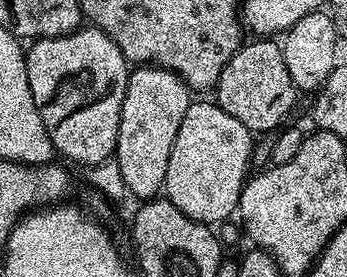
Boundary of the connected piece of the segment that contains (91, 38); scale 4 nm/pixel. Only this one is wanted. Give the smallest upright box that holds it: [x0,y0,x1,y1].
[25,27,131,167]

